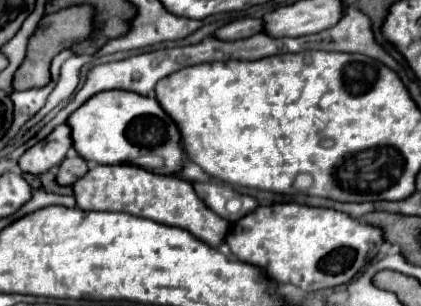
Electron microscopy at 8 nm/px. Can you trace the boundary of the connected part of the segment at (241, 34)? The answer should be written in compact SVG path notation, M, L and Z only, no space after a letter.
M238 19L238 21L232 21L232 23L216 29L214 37L222 39L222 41L236 41L236 39L250 37L254 33L262 33L262 29L264 29L262 19Z

